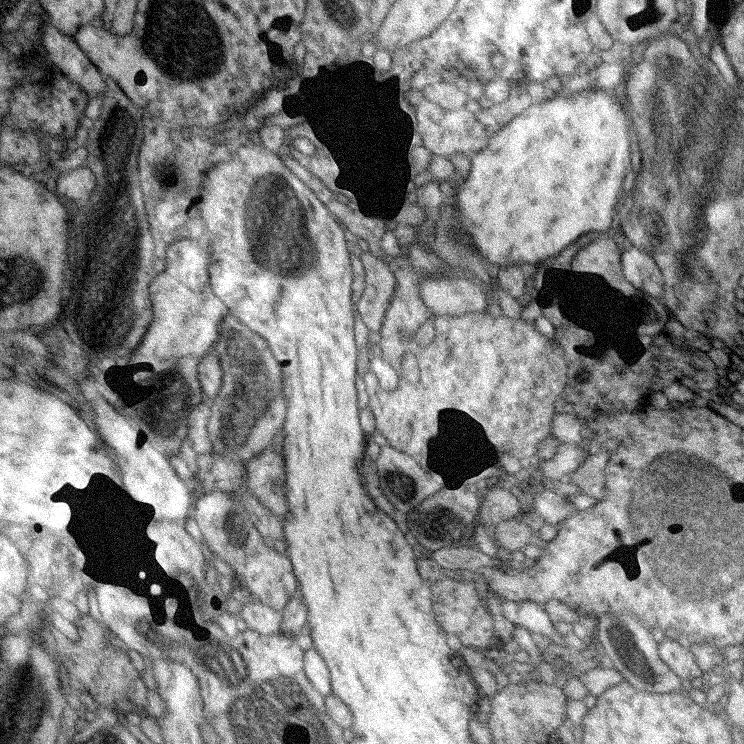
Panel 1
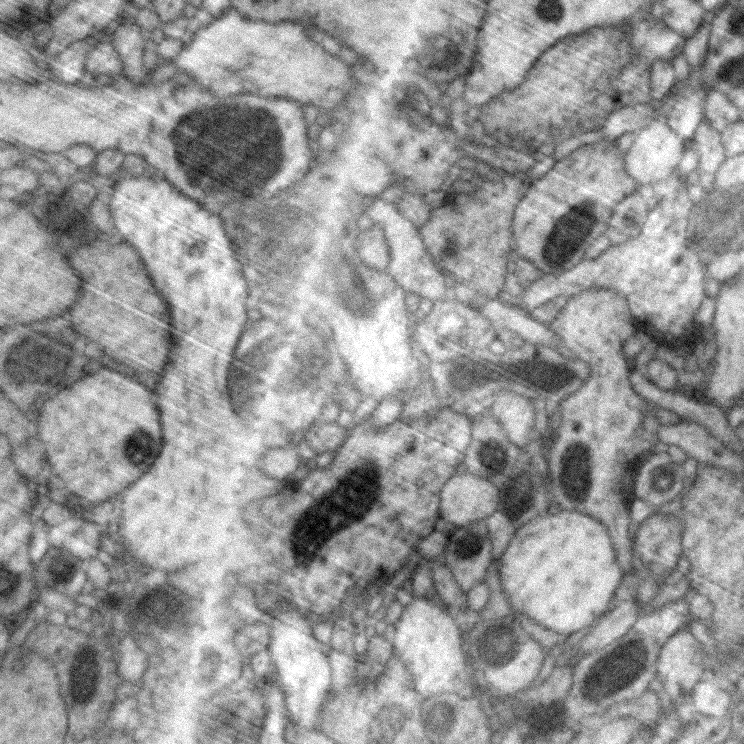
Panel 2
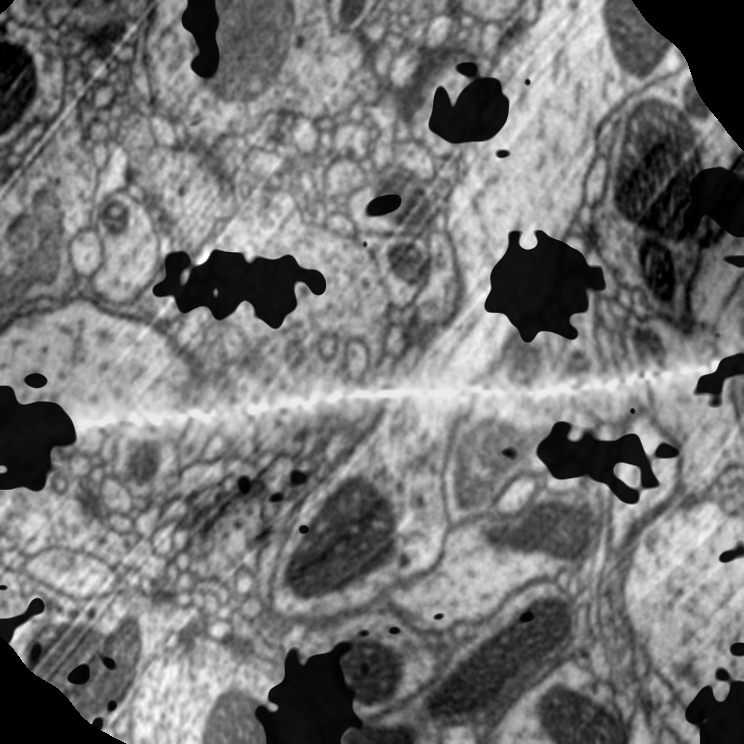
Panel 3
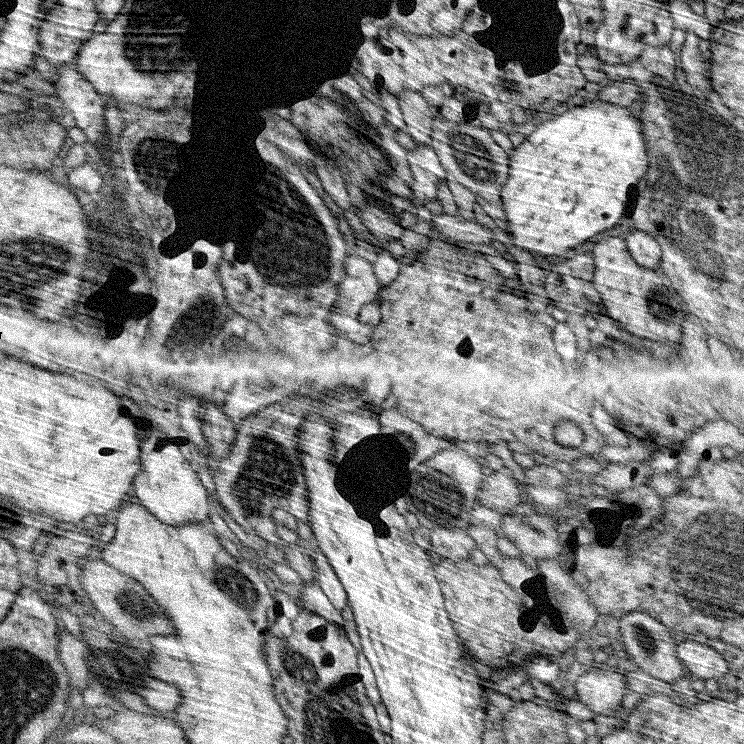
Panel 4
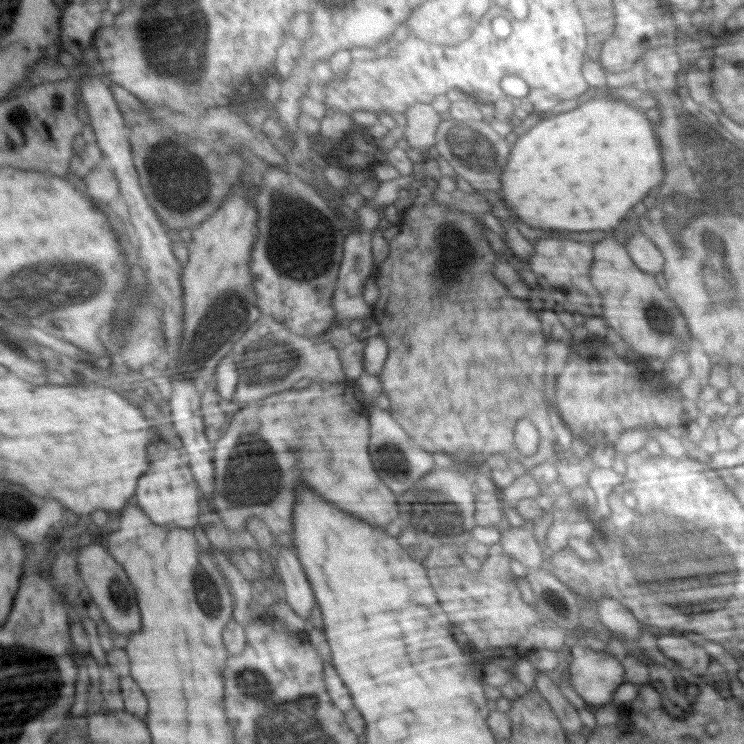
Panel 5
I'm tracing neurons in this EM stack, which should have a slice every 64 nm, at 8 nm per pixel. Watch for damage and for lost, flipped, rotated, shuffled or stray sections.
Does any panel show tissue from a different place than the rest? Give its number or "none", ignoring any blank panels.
2

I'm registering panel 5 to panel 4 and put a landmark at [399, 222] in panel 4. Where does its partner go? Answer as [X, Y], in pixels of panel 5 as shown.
[391, 201]

